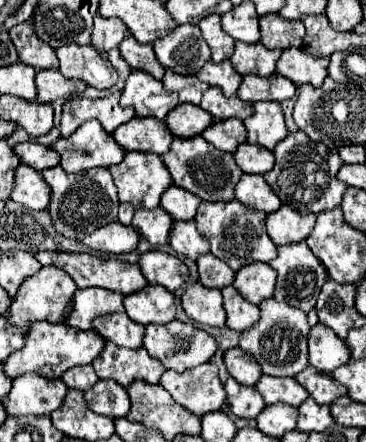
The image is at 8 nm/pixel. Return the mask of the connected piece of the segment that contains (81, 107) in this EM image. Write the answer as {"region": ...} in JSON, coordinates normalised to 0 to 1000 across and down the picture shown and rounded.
{"region":[[[314,208],[292,222],[270,222],[270,226],[189,222],[172,235],[167,312],[194,308],[238,271],[270,271],[276,285],[303,303],[303,299],[314,299],[314,290],[325,281],[342,281],[358,267],[369,267],[369,249],[325,240],[325,208]]]}

